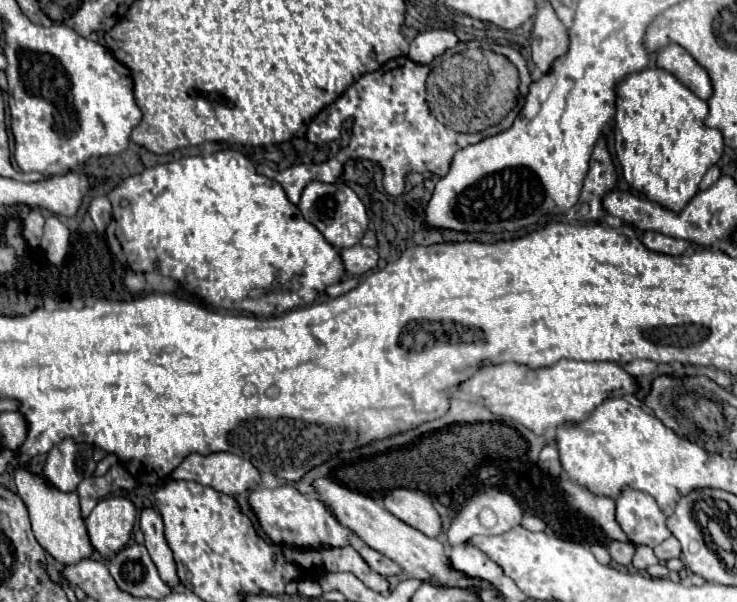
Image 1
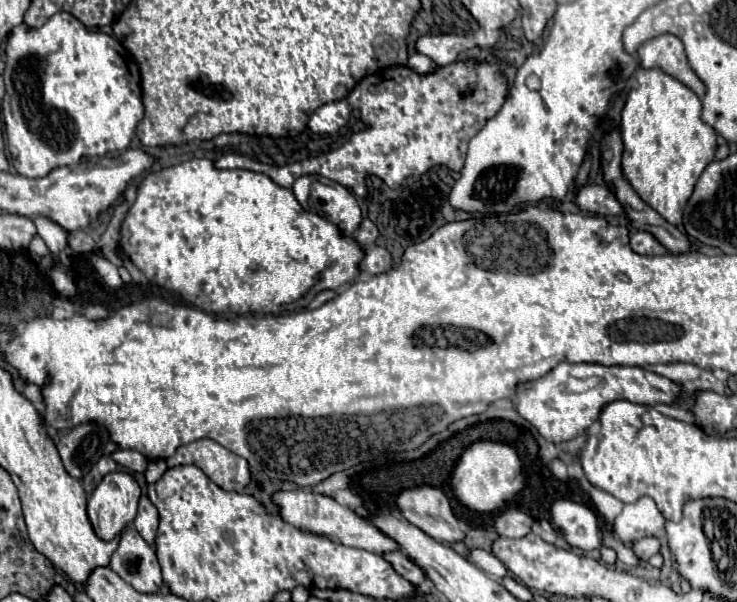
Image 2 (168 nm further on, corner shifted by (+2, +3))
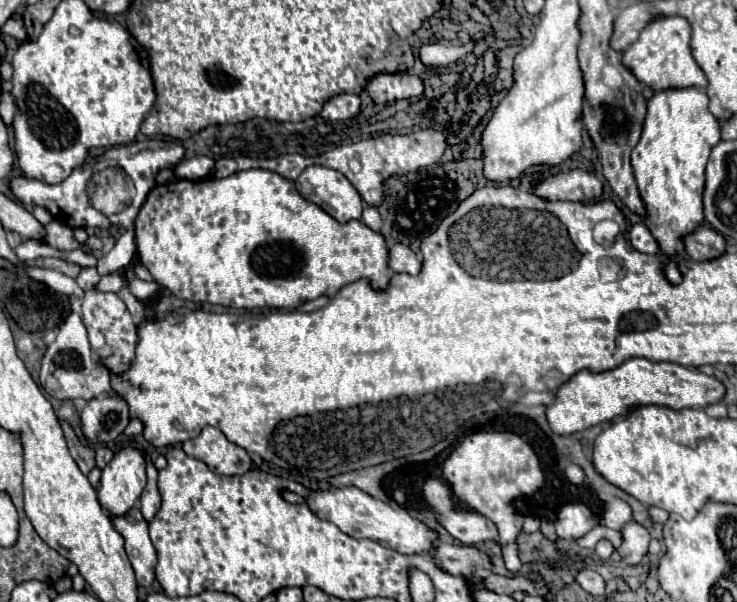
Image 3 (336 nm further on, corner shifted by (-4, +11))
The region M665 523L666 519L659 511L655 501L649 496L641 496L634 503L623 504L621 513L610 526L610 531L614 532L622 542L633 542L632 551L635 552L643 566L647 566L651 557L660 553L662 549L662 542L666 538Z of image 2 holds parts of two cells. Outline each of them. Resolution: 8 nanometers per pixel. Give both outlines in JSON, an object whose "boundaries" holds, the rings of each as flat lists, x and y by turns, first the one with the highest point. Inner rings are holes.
{"boundaries":[[[649,496,638,497,634,503,625,503,621,513,612,522,610,531,622,542,635,542,647,537,665,541,666,519]],[[647,537,633,542,633,552,640,559,643,566,647,566,649,560,662,549,662,540,657,537]]]}

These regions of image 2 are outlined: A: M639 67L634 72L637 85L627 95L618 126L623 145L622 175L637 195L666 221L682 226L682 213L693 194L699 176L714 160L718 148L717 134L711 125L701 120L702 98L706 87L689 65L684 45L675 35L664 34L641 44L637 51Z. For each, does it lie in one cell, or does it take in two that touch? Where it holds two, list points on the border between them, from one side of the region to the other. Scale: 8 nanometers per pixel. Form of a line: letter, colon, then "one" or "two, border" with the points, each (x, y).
A: two, border (639, 67), (660, 68), (688, 86), (701, 98)

